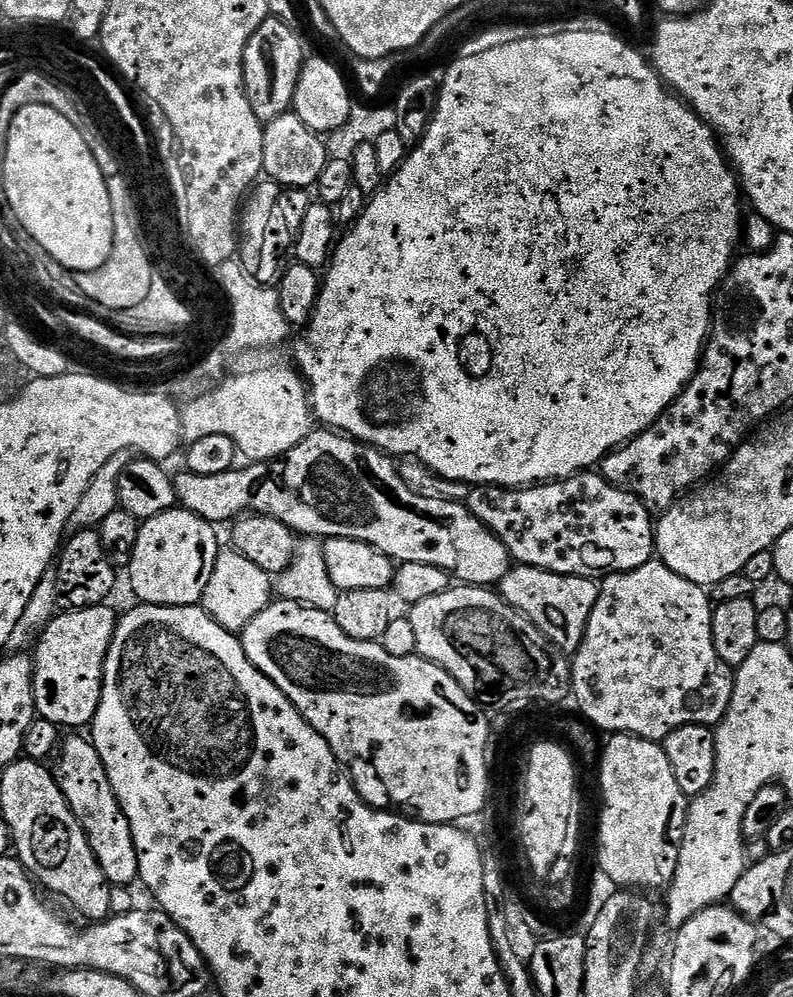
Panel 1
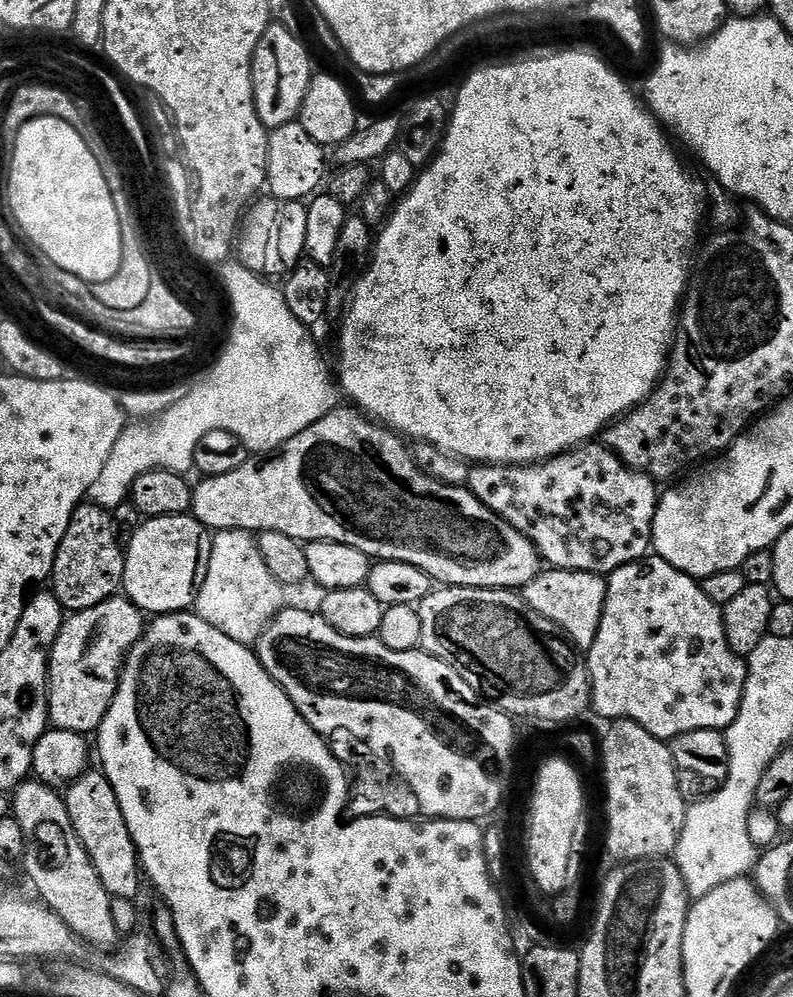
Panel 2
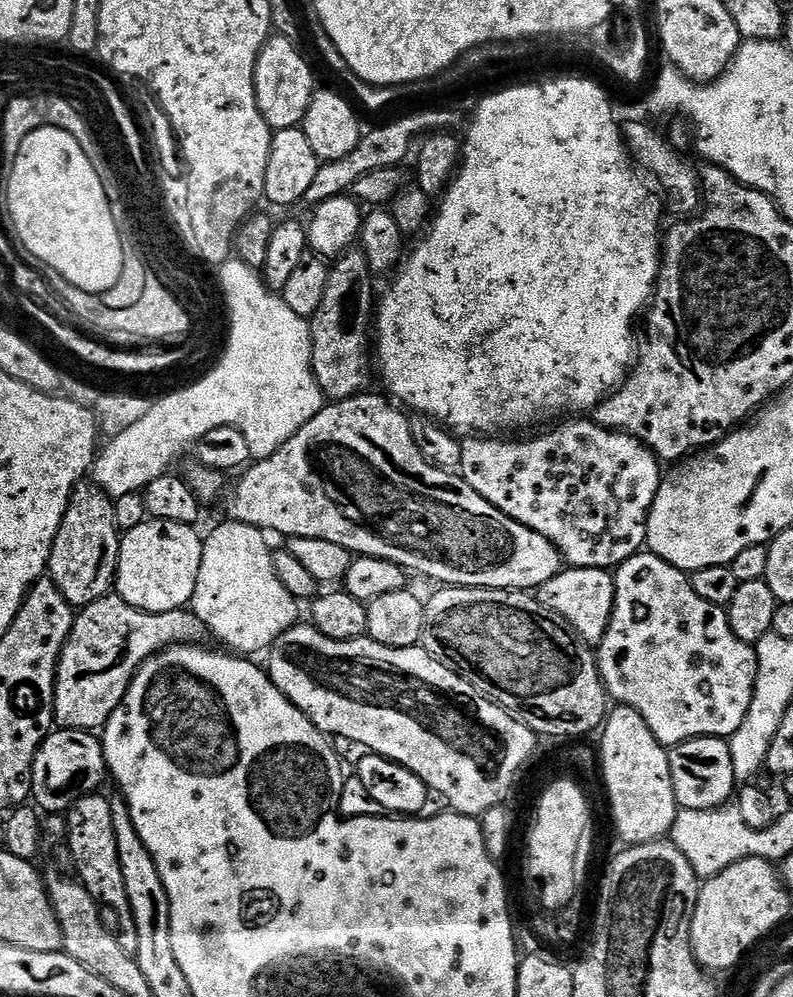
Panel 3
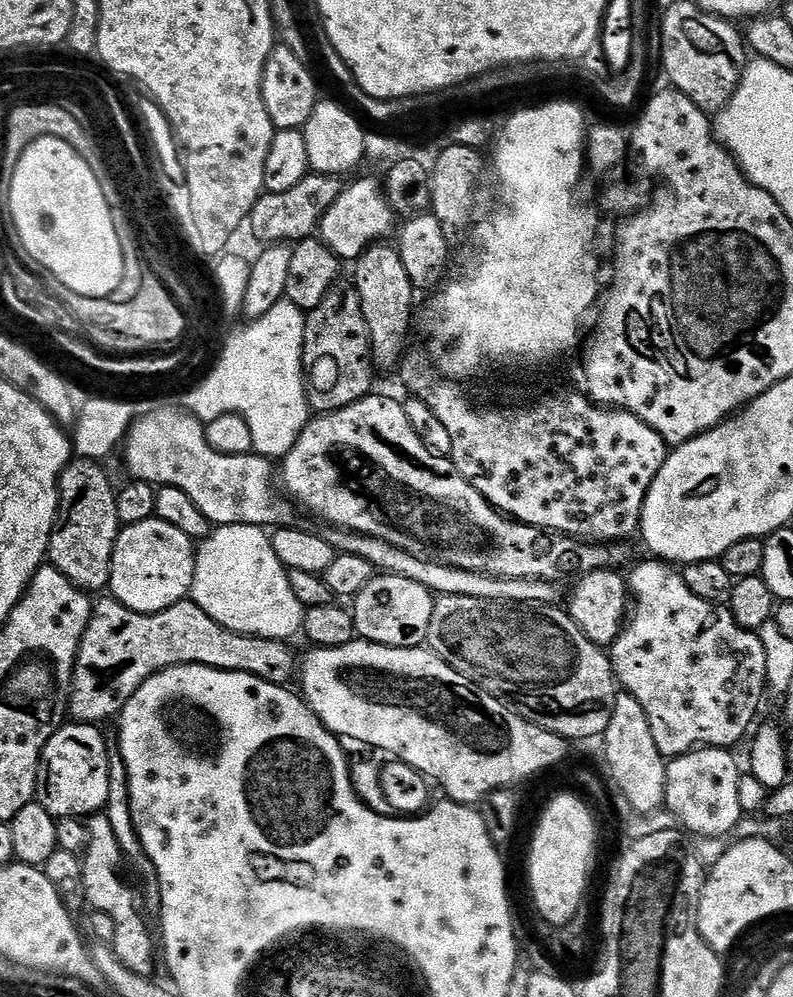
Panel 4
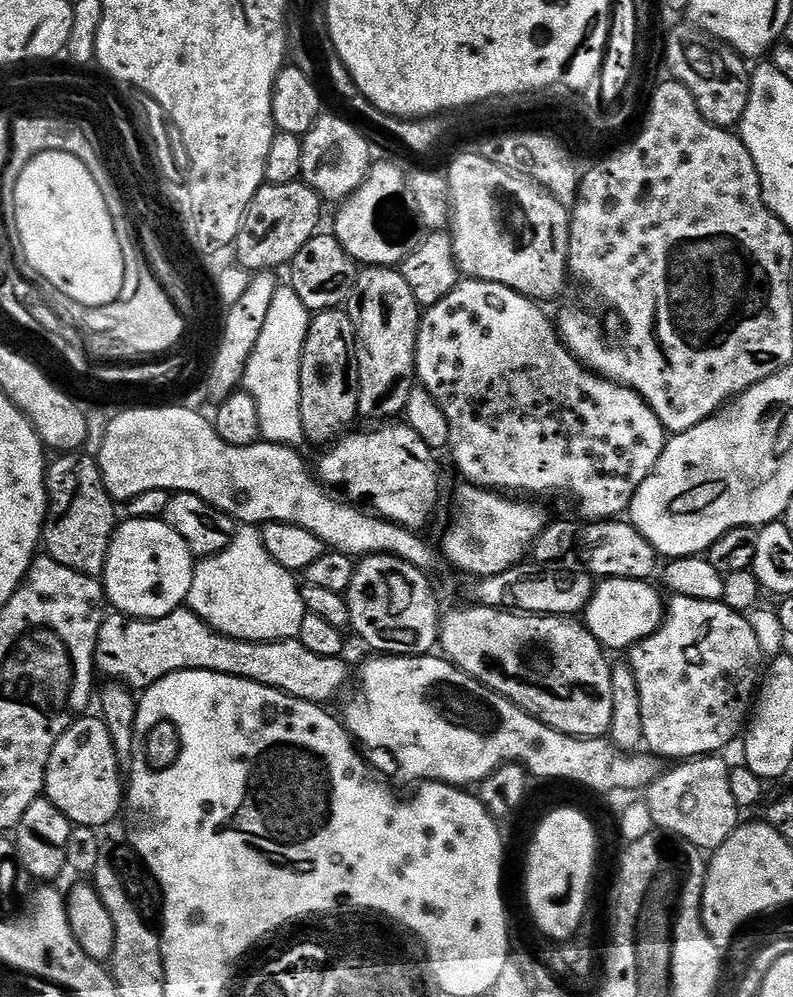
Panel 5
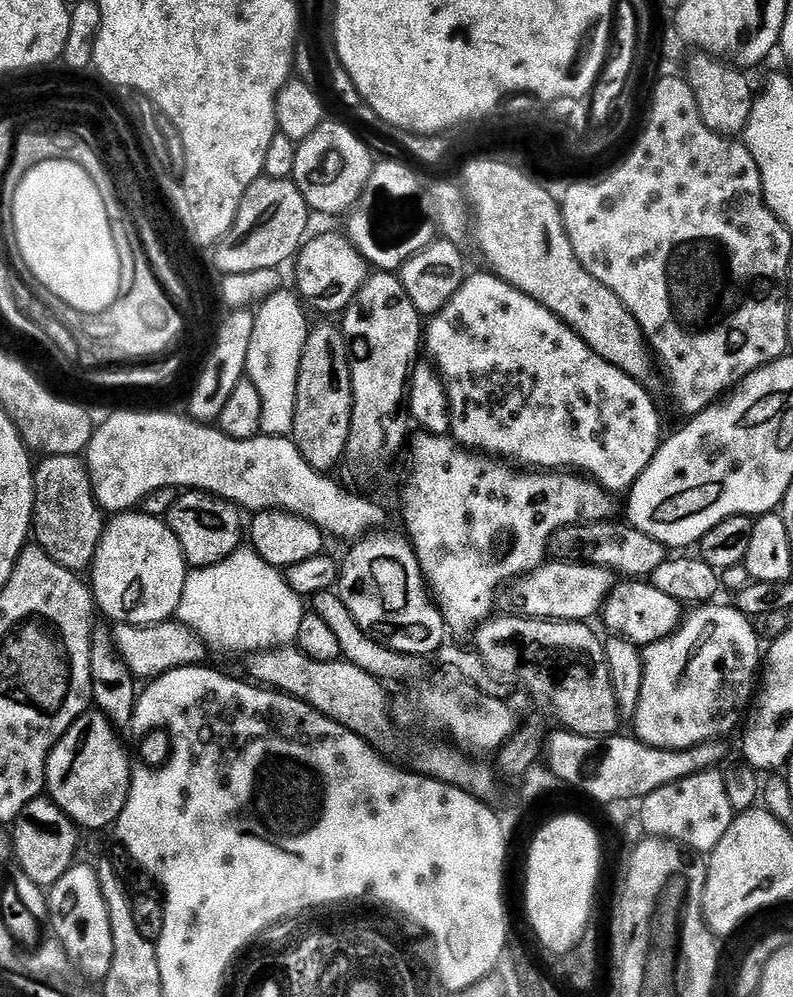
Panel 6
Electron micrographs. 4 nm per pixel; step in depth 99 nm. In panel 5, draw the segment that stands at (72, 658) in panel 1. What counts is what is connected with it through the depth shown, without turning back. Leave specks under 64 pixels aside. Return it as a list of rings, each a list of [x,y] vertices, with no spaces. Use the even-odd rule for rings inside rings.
[[[181,606],[175,608],[170,614],[166,614],[157,620],[137,620],[134,616],[123,614],[105,615],[100,624],[100,633],[96,639],[96,658],[94,668],[112,682],[119,682],[132,690],[149,688],[154,682],[166,678],[175,672],[217,672],[227,676],[237,676],[250,682],[258,682],[267,688],[273,688],[279,692],[285,692],[288,696],[302,698],[311,704],[327,705],[327,700],[332,700],[344,688],[348,680],[347,659],[335,656],[334,658],[322,658],[318,654],[306,650],[302,642],[295,640],[276,641],[244,641],[235,640],[229,636],[223,636],[216,632],[198,614],[194,614],[191,608]]]

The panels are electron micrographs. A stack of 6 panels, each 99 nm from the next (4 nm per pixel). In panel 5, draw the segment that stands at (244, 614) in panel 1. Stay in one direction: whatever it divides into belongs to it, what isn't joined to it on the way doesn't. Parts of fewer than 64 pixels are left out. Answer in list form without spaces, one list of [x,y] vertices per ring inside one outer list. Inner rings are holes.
[[[244,526],[217,556],[201,559],[192,570],[192,585],[188,591],[187,607],[198,614],[216,632],[235,640],[246,636],[275,636],[277,640],[295,640],[302,630],[305,606],[297,577],[287,572],[266,550],[260,532]],[[248,572],[248,576],[244,576]],[[244,584],[248,584],[248,620],[244,620]],[[256,604],[256,612],[252,612]],[[256,616],[256,624],[252,624]],[[248,624],[248,628],[244,628]]]

